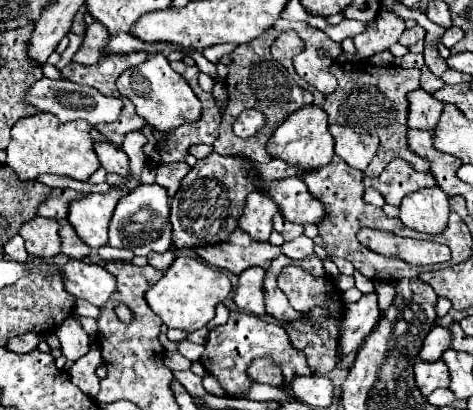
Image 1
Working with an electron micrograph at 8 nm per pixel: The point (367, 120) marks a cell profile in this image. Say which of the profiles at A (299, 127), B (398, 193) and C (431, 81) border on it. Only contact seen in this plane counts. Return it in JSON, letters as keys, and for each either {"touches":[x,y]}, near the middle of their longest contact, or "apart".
{"A":{"touches":[324,110]},"B":{"touches":[389,162]},"C":{"touches":[419,78]}}

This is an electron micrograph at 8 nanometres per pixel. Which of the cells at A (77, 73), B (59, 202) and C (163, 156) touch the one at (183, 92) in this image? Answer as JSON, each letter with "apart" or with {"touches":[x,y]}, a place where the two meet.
{"A":{"touches":[124,71]},"B":"apart","C":{"touches":[193,93]}}

